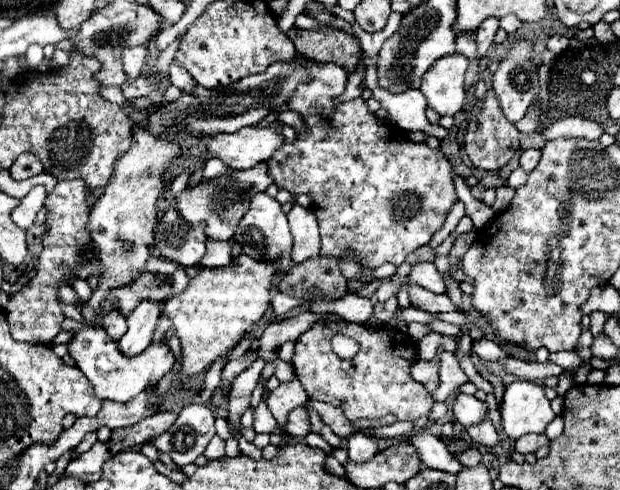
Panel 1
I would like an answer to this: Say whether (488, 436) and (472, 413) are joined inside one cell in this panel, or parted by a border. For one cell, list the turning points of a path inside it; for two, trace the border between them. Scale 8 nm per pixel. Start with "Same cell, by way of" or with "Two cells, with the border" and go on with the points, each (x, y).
Two cells, with the border (464, 430), (466, 428), (472, 427), (473, 425), (484, 423), (484, 420), (490, 419)

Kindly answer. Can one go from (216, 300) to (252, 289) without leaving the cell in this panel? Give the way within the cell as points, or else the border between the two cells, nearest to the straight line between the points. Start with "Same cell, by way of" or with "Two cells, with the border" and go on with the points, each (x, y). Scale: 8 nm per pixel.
Same cell, by way of (234, 293)

